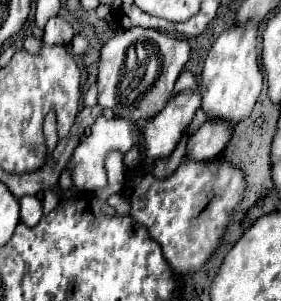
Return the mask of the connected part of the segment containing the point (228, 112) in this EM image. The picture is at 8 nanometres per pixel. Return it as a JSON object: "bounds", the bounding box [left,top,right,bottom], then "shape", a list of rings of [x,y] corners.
{"bounds":[201,22,263,126],"shape":[[[253,22],[233,26],[211,46],[201,74],[201,108],[209,120],[217,118],[235,126],[251,114],[263,86],[263,74],[257,66],[257,30]]]}

